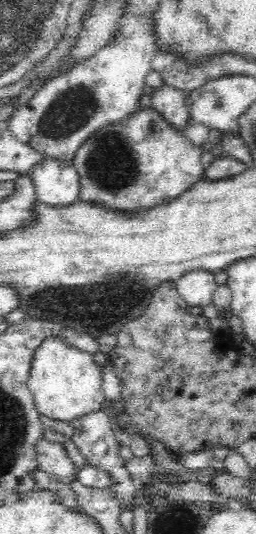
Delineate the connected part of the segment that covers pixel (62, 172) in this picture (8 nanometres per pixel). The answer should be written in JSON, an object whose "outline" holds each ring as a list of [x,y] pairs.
{"outline":[[[46,158],[44,164],[38,164],[28,175],[34,183],[39,204],[48,208],[68,208],[81,201],[80,177],[77,170],[68,164],[61,164],[61,161]]]}

